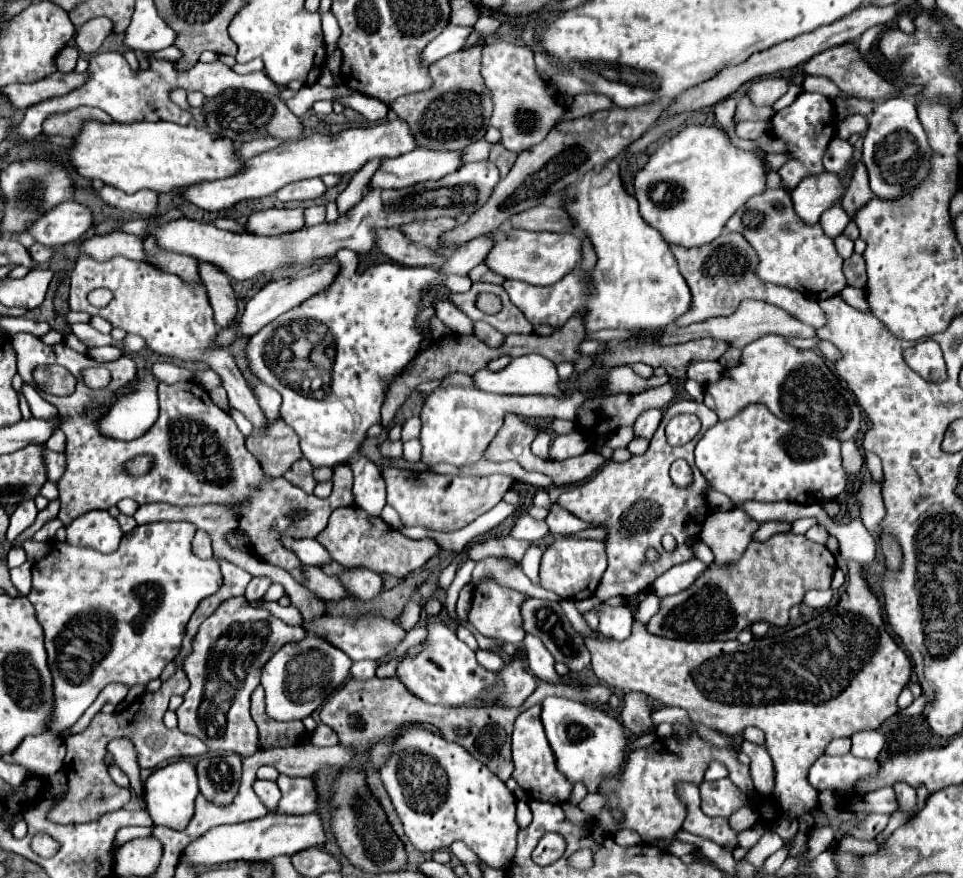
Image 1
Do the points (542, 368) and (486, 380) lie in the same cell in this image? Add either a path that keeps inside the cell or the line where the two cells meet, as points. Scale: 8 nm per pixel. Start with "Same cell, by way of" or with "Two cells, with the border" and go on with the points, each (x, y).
Same cell, by way of (515, 376)

